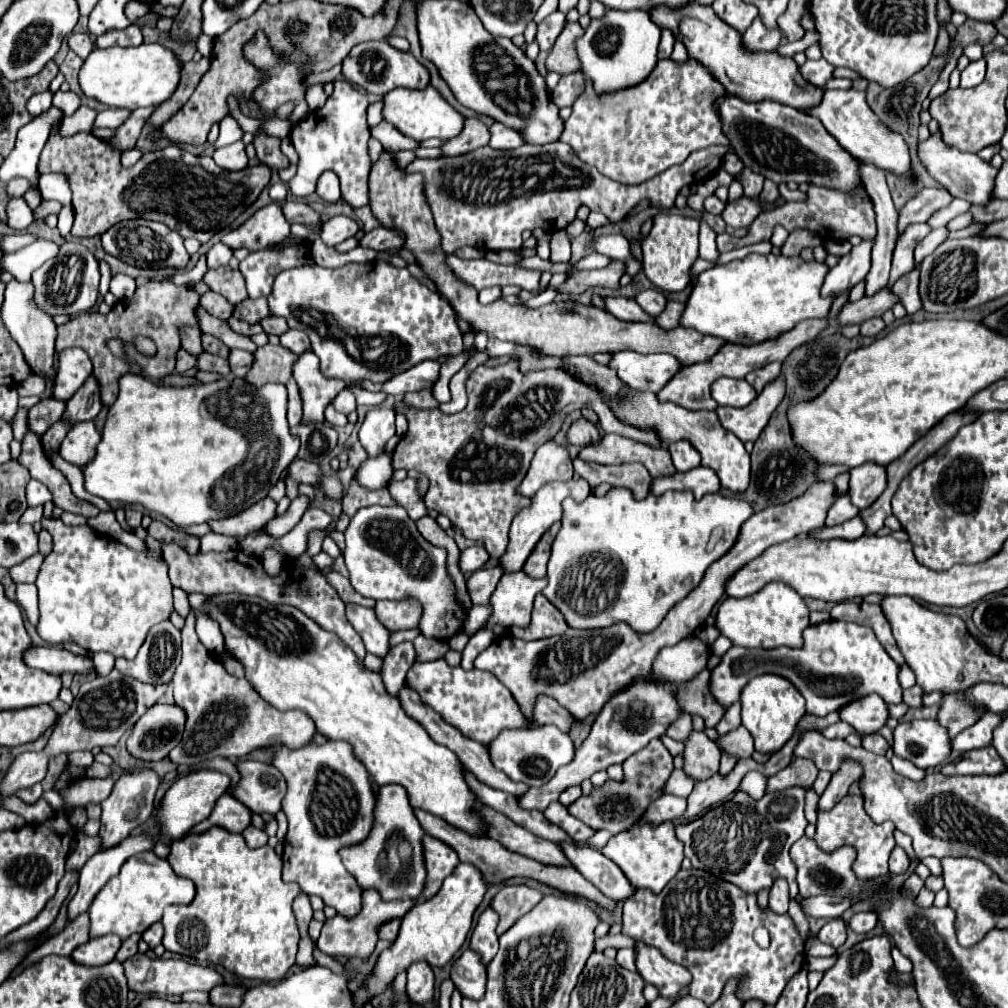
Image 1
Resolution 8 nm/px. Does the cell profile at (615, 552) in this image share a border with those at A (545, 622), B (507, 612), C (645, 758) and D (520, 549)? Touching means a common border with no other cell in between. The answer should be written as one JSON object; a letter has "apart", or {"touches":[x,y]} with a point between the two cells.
{"A":{"touches":[557,608]},"B":{"touches":[546,584]},"C":"apart","D":{"touches":[574,499]}}

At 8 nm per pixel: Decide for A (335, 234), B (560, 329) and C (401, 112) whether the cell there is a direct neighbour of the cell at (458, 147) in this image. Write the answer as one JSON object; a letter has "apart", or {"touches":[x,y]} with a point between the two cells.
{"A":"apart","B":"apart","C":{"touches":[457,133]}}

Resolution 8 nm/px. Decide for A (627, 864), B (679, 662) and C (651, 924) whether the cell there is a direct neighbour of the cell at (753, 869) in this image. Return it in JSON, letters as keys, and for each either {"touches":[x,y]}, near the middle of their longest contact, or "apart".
{"A":{"touches":[679,840]},"B":"apart","C":{"touches":[725,880]}}

